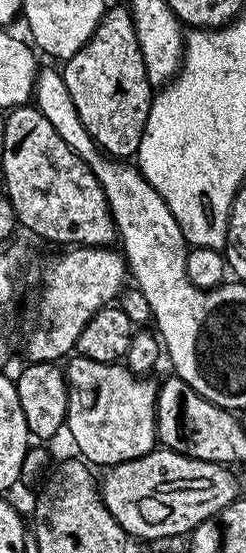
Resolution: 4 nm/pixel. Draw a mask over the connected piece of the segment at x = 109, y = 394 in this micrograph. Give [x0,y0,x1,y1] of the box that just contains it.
[64,356,159,468]

